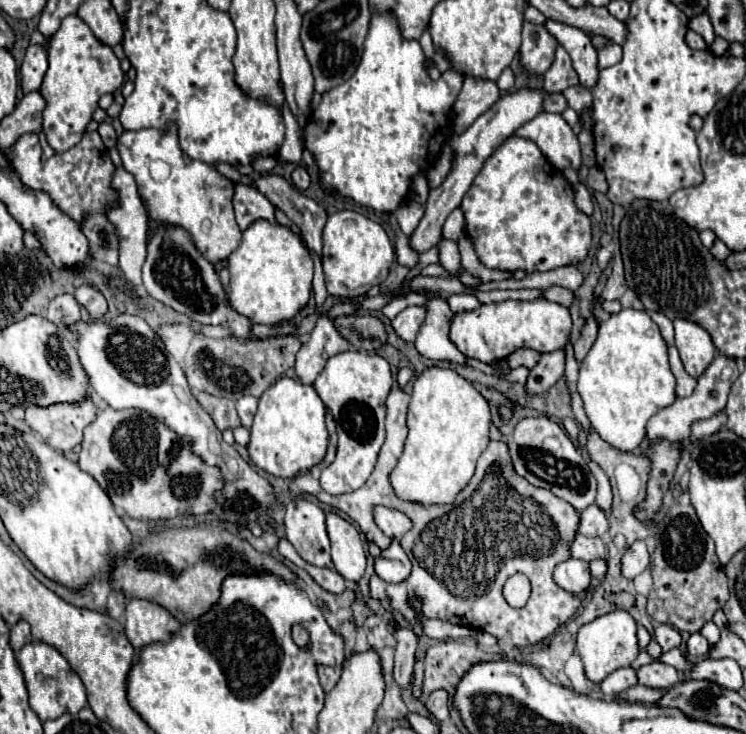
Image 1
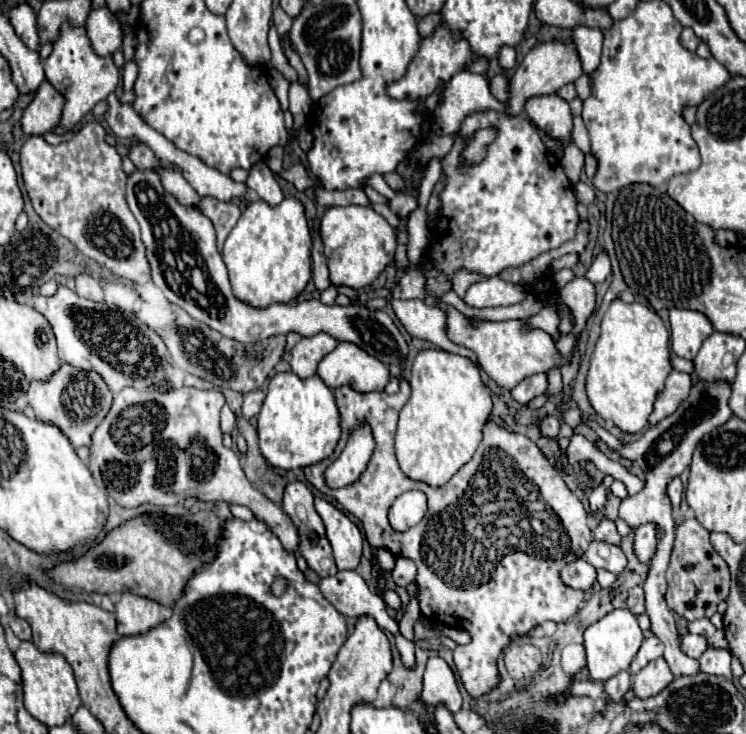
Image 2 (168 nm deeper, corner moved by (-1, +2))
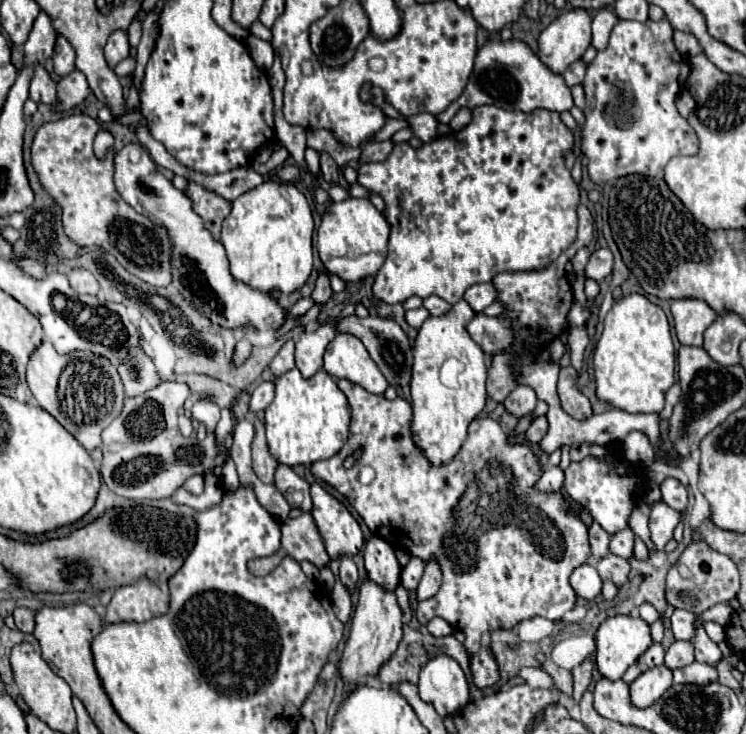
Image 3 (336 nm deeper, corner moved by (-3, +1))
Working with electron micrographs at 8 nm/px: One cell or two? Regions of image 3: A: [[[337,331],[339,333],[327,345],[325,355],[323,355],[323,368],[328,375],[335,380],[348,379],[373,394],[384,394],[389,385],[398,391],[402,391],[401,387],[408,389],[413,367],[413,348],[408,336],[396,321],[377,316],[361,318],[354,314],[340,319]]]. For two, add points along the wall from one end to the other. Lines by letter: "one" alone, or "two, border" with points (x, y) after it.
A: two, border (339, 332), (343, 331), (354, 334), (361, 341), (369, 357), (389, 384)

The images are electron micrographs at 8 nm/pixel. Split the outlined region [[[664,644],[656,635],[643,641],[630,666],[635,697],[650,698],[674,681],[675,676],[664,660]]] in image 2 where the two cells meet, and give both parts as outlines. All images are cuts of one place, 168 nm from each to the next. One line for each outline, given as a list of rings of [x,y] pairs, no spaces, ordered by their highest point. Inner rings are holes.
[[[656,635],[644,639],[642,646],[640,646],[638,654],[636,654],[634,661],[630,666],[629,671],[631,675],[633,676],[637,674],[641,668],[644,668],[644,666],[646,666],[647,662],[663,657],[664,649],[665,647],[663,642],[660,641]]]
[[[663,657],[651,660],[632,676],[632,687],[635,697],[650,698],[673,682],[675,679],[672,670]]]

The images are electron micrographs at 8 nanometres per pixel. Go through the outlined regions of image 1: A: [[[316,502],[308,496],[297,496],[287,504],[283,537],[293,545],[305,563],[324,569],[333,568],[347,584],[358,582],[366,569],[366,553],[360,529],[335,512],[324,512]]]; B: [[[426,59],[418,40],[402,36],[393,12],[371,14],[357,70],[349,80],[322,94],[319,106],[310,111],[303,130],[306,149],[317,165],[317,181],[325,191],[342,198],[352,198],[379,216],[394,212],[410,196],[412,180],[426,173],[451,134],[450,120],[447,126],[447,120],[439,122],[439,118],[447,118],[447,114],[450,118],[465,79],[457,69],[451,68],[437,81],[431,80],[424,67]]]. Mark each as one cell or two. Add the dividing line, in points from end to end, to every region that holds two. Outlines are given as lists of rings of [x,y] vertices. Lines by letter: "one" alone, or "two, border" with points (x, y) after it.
A: two, border (326, 512), (324, 514), (324, 523), (328, 535), (329, 554), (333, 567)
B: one

